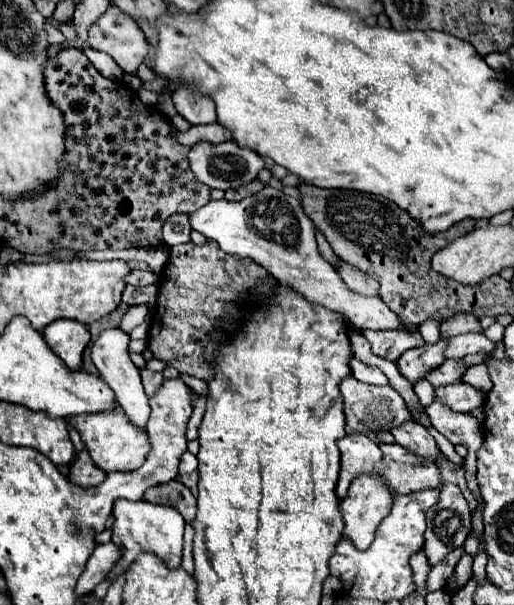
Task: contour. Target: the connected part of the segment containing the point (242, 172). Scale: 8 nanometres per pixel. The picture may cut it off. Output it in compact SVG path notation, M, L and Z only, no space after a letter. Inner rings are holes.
M226 141L226 143L218 143L218 145L212 145L212 143L198 143L190 149L188 153L188 159L190 159L190 167L192 167L192 173L196 175L196 179L204 185L208 185L210 189L238 189L238 187L244 187L248 185L250 181L254 181L258 177L258 173L264 169L264 159L250 151L250 149L240 149L236 143L232 141Z

